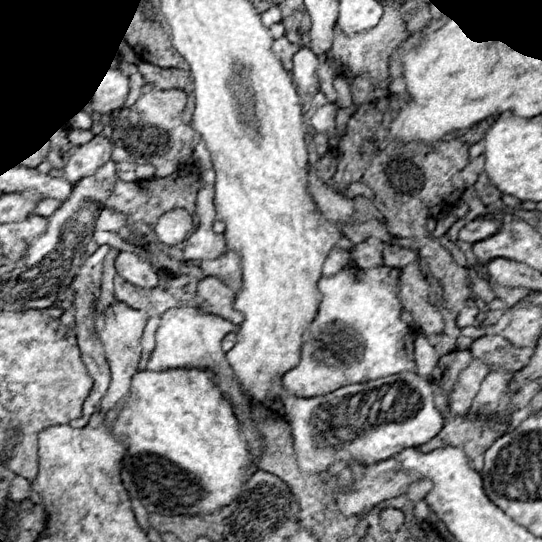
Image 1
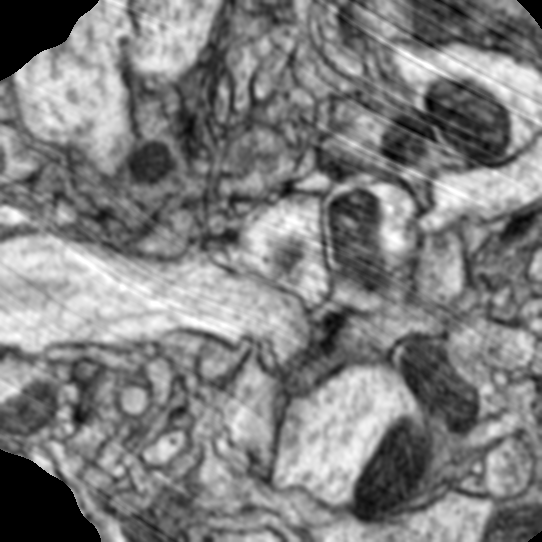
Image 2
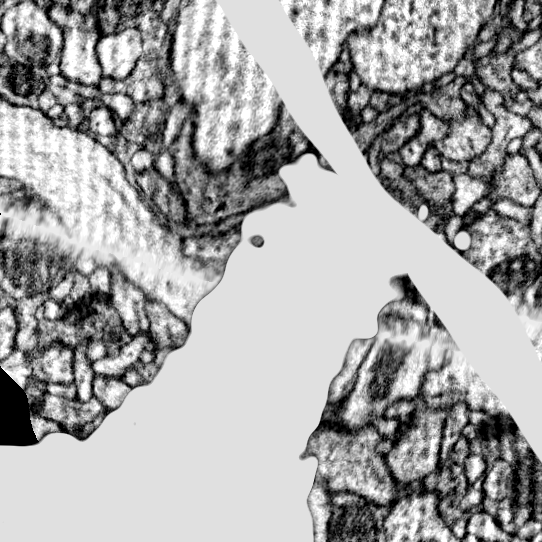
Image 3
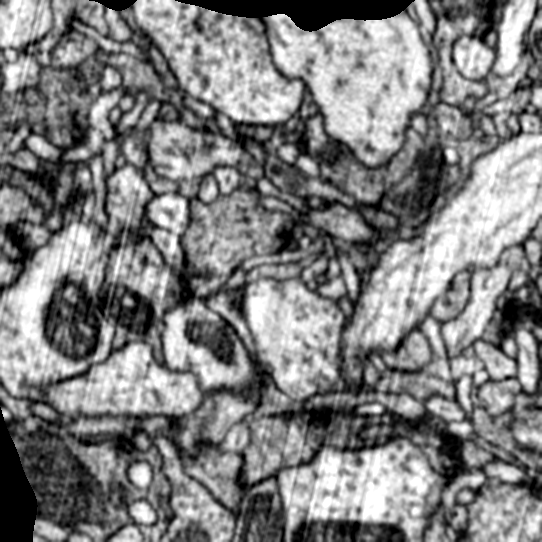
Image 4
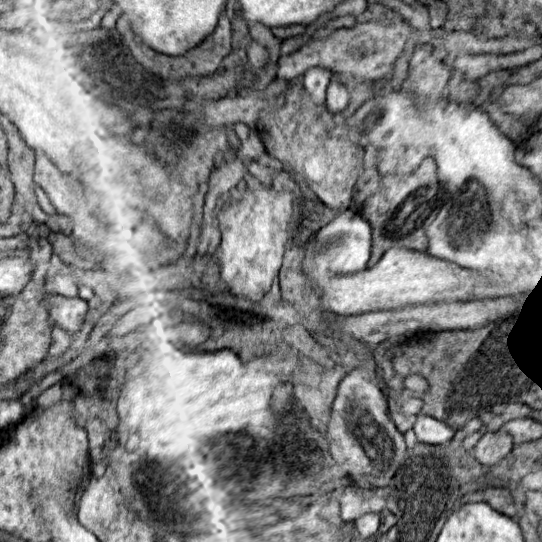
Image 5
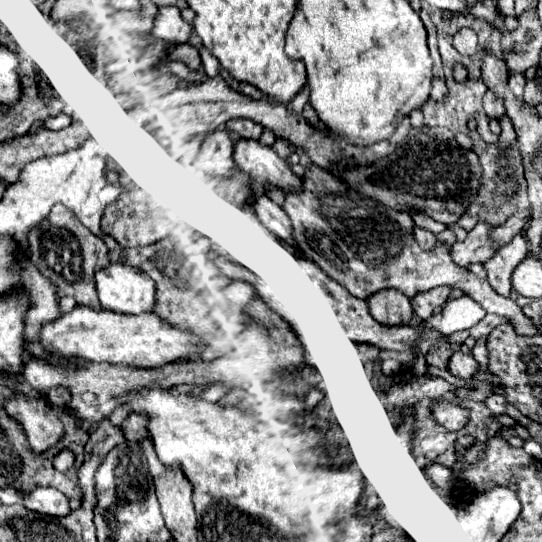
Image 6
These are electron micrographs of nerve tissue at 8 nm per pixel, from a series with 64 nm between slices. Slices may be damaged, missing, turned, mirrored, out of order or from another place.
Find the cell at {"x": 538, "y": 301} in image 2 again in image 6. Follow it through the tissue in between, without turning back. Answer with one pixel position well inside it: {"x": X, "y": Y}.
{"x": 51, "y": 502}

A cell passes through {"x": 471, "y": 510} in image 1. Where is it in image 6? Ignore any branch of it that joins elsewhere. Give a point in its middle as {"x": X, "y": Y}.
{"x": 103, "y": 337}

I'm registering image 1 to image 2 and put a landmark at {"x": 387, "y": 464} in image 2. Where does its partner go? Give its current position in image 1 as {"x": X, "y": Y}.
{"x": 171, "y": 477}

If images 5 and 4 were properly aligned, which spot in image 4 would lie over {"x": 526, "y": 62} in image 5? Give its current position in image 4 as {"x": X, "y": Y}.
{"x": 35, "y": 173}

